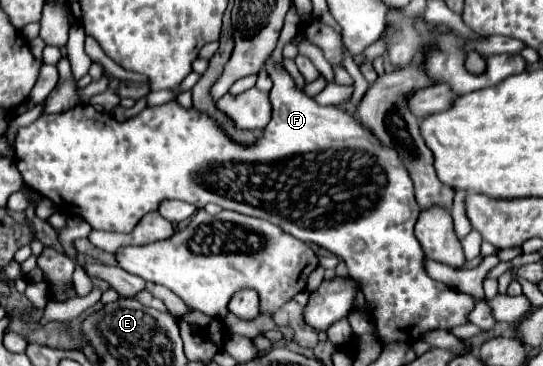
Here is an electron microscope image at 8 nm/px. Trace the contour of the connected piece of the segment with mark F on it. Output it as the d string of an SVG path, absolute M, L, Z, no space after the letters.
M272 61L266 63L266 69L268 69L268 73L270 73L270 77L274 81L274 87L270 91L270 101L272 101L274 113L272 113L270 125L262 133L262 139L258 139L256 145L252 145L252 147L242 147L242 145L234 143L232 139L228 139L224 135L224 131L220 129L220 125L214 119L210 119L204 113L198 113L196 109L182 109L176 101L170 101L170 103L154 107L154 109L144 109L136 117L132 117L128 121L122 121L122 123L116 121L108 113L98 113L92 105L80 103L74 109L68 109L68 111L58 113L58 115L40 115L32 125L22 127L18 131L18 137L16 137L16 167L22 173L24 183L30 189L34 189L40 195L48 197L56 205L56 209L60 213L64 213L64 215L66 213L74 213L74 215L80 215L80 217L84 215L84 219L90 223L92 229L130 233L130 229L134 229L134 225L146 213L156 211L158 205L160 205L160 201L164 201L164 199L188 201L188 203L196 205L198 209L204 207L206 203L216 203L222 209L230 209L230 211L238 211L242 215L250 215L250 217L260 217L260 219L272 221L278 227L282 227L286 233L298 237L300 241L304 241L304 243L316 243L316 245L328 249L330 253L338 255L346 263L346 267L350 271L350 277L358 279L358 283L362 285L362 293L364 293L366 301L376 307L374 313L372 313L372 317L374 317L374 323L376 323L376 335L378 335L378 339L384 345L388 345L392 341L414 343L426 331L432 331L432 329L446 329L446 331L450 331L456 325L464 325L466 323L466 313L470 313L470 309L474 307L474 299L472 299L472 295L460 293L460 291L456 291L456 289L452 289L452 287L448 287L444 283L438 283L438 281L434 281L434 279L428 277L428 273L424 269L424 261L426 261L424 251L422 251L418 239L414 237L414 225L418 221L420 207L418 207L418 203L414 199L414 185L412 185L410 173L402 165L402 159L400 159L398 151L392 149L392 147L382 145L374 137L374 133L370 129L366 129L360 123L360 119L356 119L354 115L350 115L344 107L338 107L338 105L322 107L312 97L308 97L304 91L298 91L296 85L294 85L294 79L288 75L286 69L274 65Z

